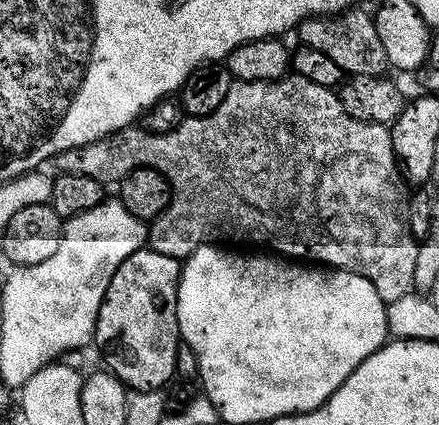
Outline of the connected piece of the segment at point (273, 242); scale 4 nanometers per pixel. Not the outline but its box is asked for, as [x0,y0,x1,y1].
[49,75,419,303]

